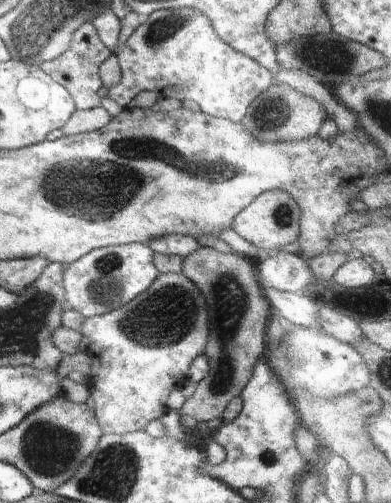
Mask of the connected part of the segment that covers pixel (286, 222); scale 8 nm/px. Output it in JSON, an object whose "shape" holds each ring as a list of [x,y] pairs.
{"shape":[[[273,189],[273,191],[265,191],[261,193],[257,199],[253,199],[235,219],[233,229],[249,243],[253,243],[254,247],[282,247],[288,246],[289,243],[298,241],[300,231],[300,208],[293,201],[293,197],[285,191]]]}

